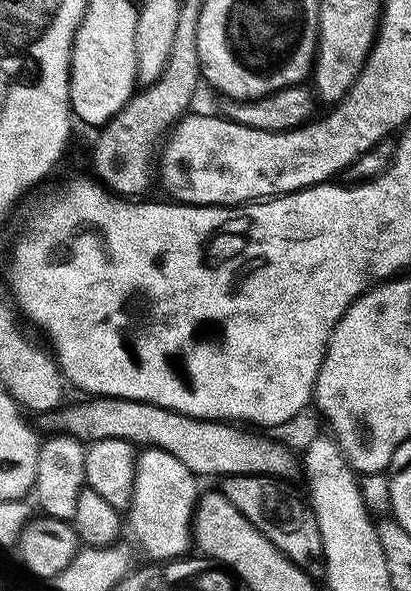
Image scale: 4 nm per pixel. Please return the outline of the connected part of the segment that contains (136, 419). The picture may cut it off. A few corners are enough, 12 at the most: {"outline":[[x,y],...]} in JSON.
{"outline":[[92,396],[45,431],[126,440],[197,476],[288,476],[298,458],[236,424]]}

